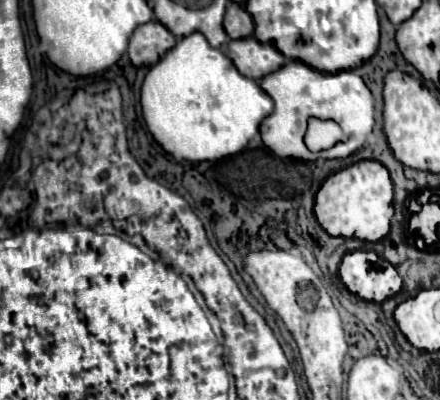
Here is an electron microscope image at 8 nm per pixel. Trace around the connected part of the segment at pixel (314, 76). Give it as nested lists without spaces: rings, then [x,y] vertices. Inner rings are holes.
[[[289,61],[279,71],[263,77],[261,87],[275,101],[273,113],[261,125],[261,139],[279,157],[293,157],[293,159],[305,159],[305,161],[315,161],[319,157],[321,159],[349,157],[351,153],[363,147],[365,137],[371,133],[371,129],[375,128],[377,123],[375,119],[381,117],[381,101],[377,98],[375,103],[371,90],[357,75],[355,69],[333,75],[333,73],[317,71],[301,61]],[[309,117],[333,119],[335,123],[341,125],[343,133],[349,139],[343,145],[335,145],[335,153],[311,153],[303,143]]]

